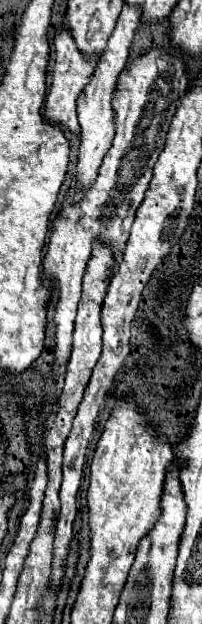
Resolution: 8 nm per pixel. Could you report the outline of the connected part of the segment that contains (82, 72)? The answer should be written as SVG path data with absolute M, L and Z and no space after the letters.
M61 28L55 36L55 66L53 66L53 80L51 88L45 100L45 118L57 126L65 126L69 132L79 136L79 122L77 122L77 112L75 112L75 102L83 88L89 84L91 74L97 66L95 58L83 58L79 50L75 50L75 42L71 42L69 34L65 28Z

